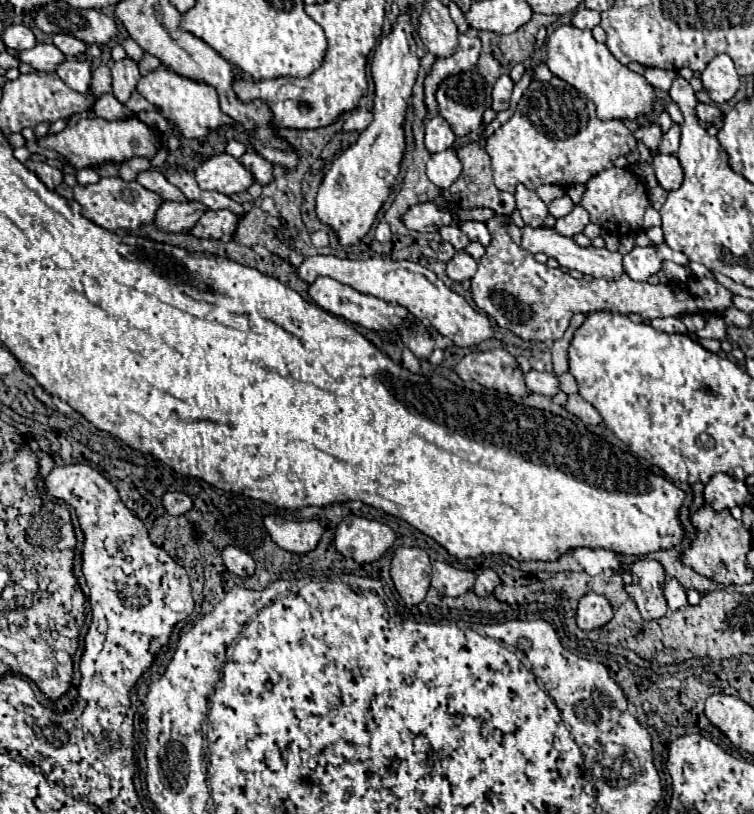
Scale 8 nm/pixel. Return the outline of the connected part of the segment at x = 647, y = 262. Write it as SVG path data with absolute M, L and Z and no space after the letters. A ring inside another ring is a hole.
M652 243L648 247L634 247L628 255L624 255L624 271L634 281L646 281L662 269L664 261L672 261L682 267L690 263L682 251L670 249L666 243Z

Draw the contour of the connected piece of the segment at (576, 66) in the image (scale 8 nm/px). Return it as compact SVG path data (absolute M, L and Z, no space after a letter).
M562 25L548 37L548 69L584 93L594 105L600 119L636 119L654 109L656 95L654 87L644 75L630 71L626 65L616 61L604 43L592 37L590 29L578 29L574 25Z

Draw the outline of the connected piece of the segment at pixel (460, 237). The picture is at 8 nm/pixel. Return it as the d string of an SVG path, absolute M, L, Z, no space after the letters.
M444 225L444 227L440 227L438 233L440 233L442 241L452 243L456 251L462 251L462 249L470 243L470 239L468 239L468 237L466 237L458 227L452 227L452 225Z

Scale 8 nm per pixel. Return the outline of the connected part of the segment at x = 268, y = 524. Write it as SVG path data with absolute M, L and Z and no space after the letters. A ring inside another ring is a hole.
M268 515L264 517L264 527L278 547L292 553L312 551L322 537L322 527L318 521L290 521Z

